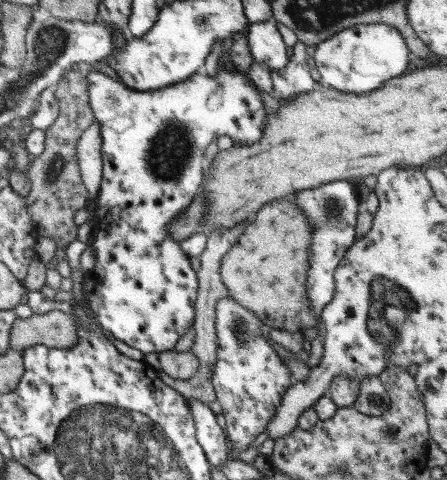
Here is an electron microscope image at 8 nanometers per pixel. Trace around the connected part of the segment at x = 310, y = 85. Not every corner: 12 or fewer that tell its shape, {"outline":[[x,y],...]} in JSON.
{"outline":[[298,41],[284,70],[270,76],[278,100],[313,91],[312,54]]}

